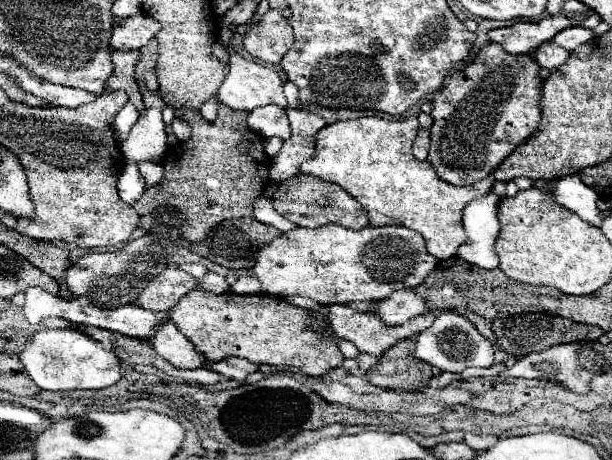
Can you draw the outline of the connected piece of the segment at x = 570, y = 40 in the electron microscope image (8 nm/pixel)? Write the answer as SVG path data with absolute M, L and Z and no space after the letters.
M573 26L573 28L565 28L565 30L561 30L557 36L553 36L553 42L559 44L559 46L563 46L565 50L575 50L577 46L589 42L593 36L595 36L595 34L593 34L591 30Z

